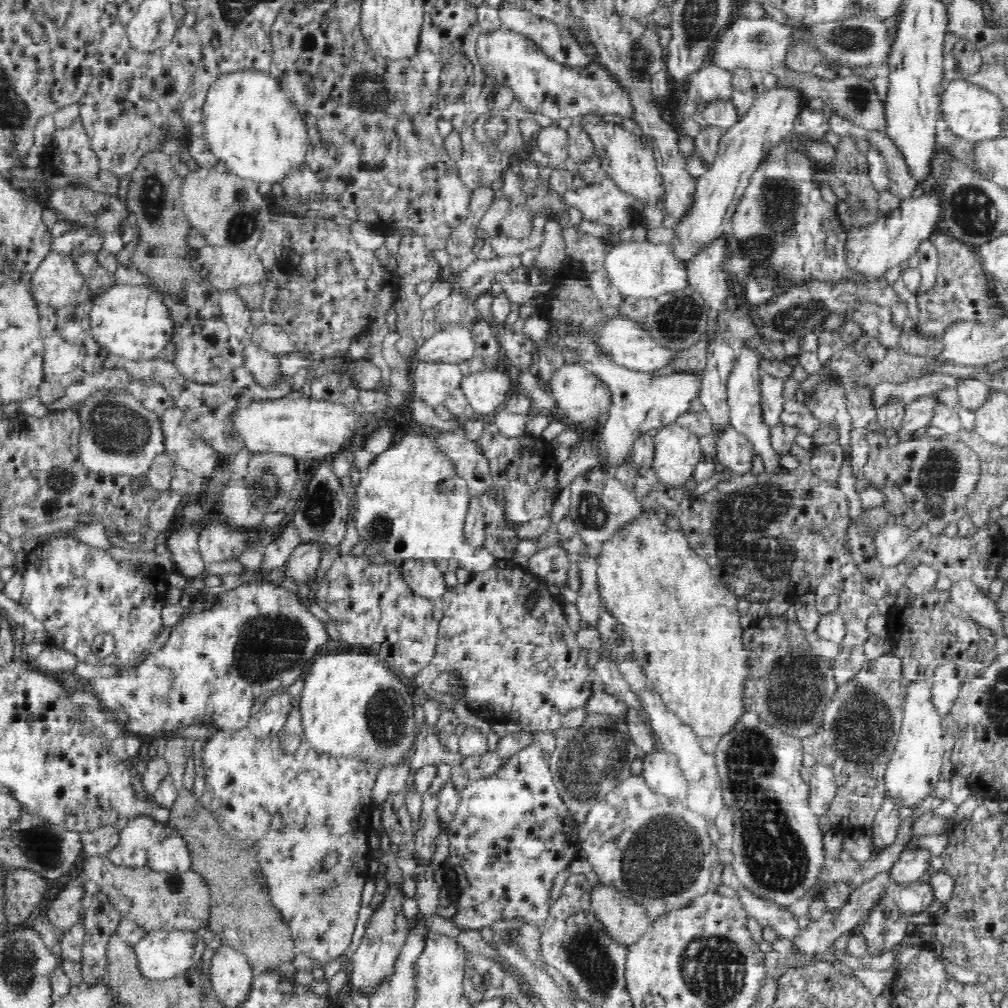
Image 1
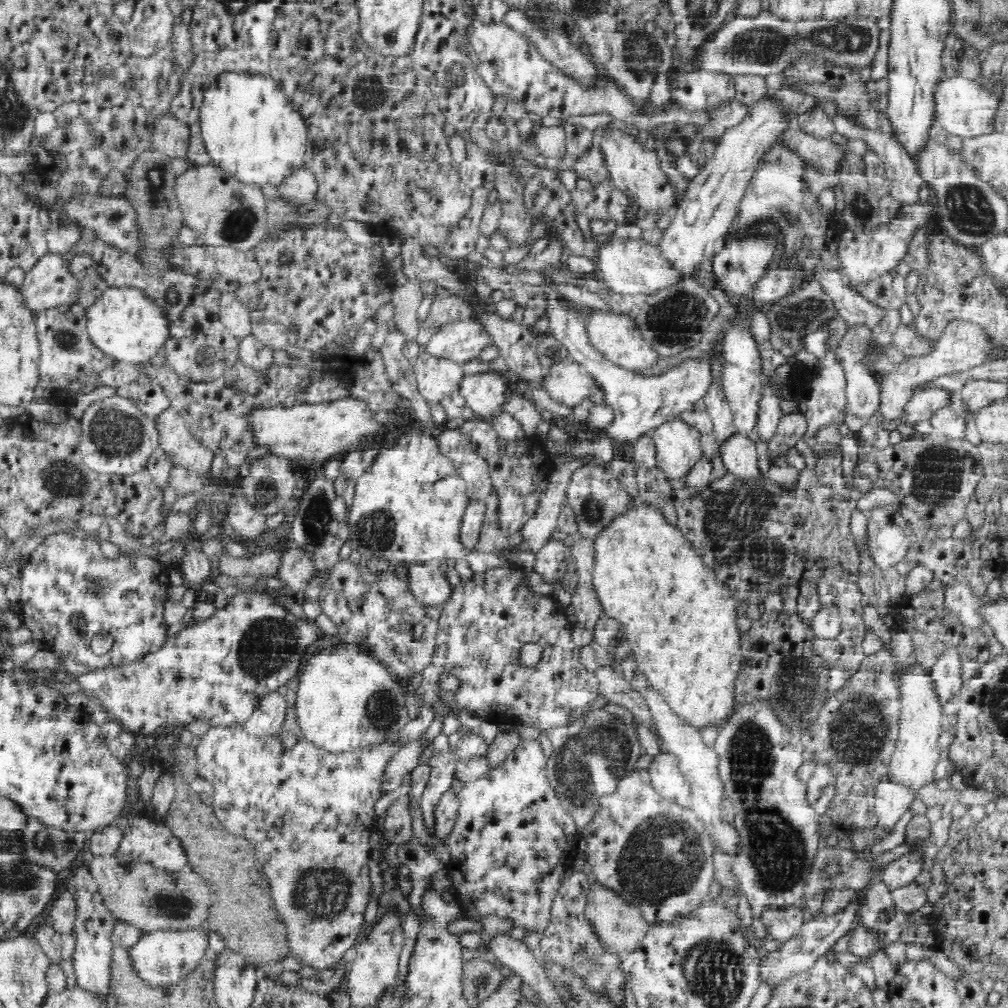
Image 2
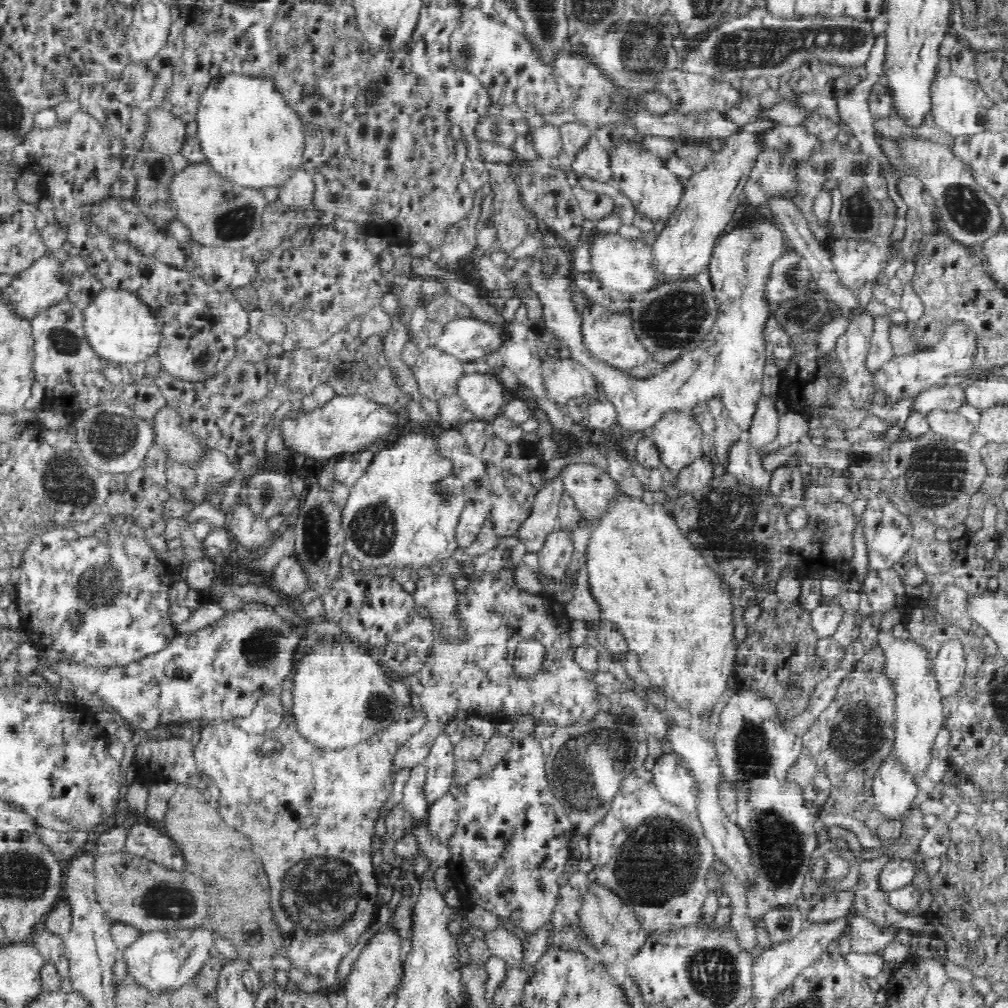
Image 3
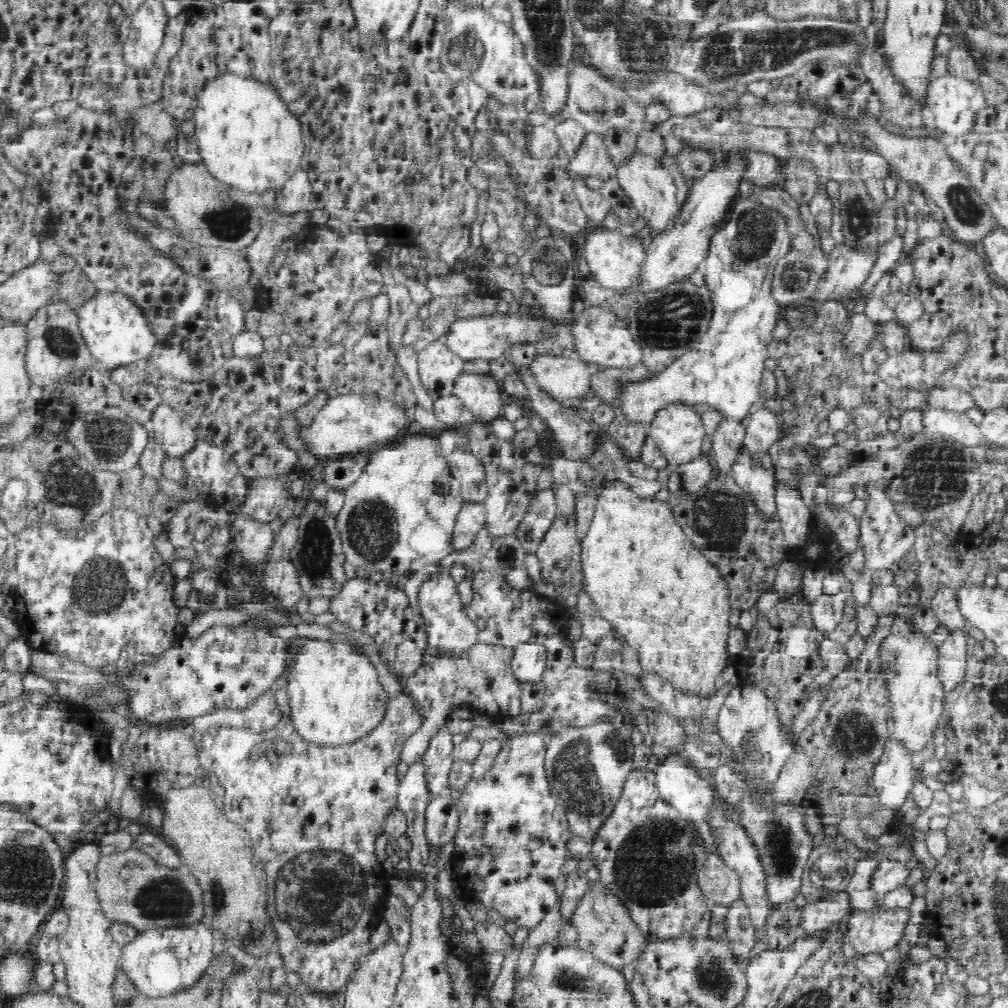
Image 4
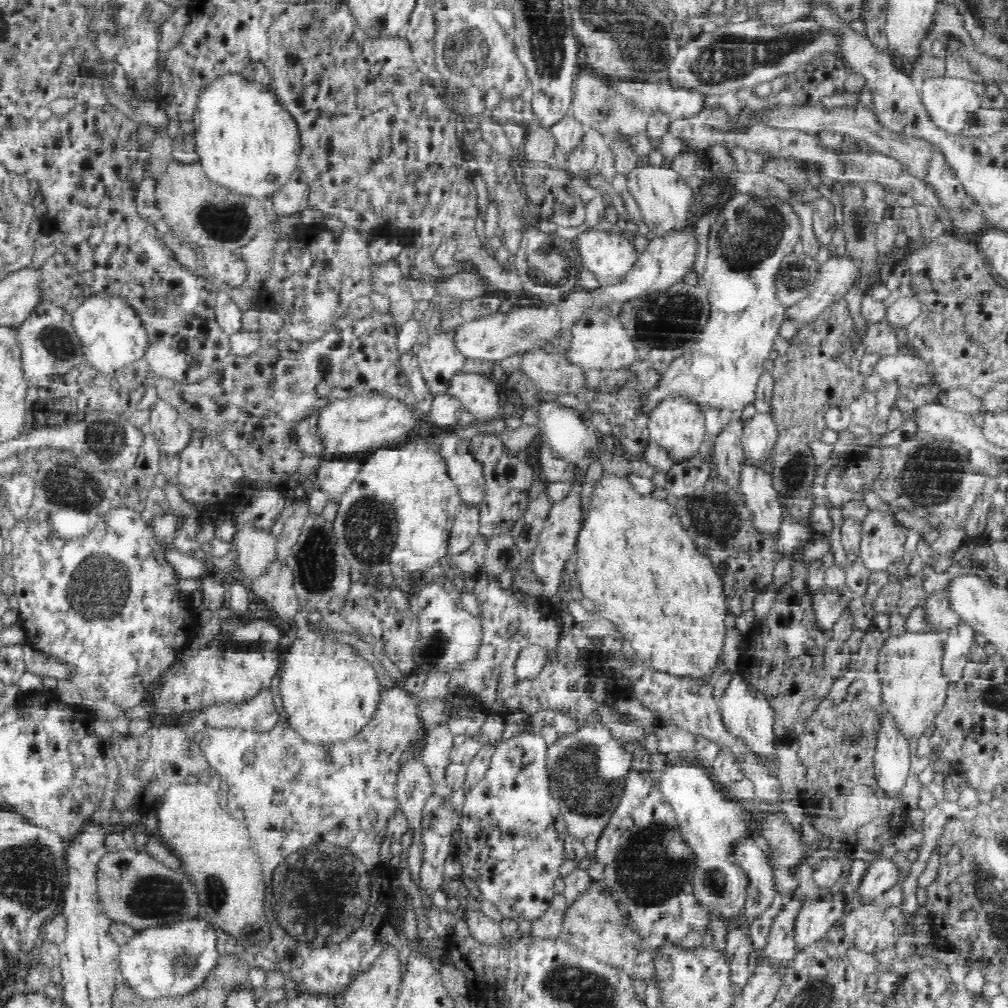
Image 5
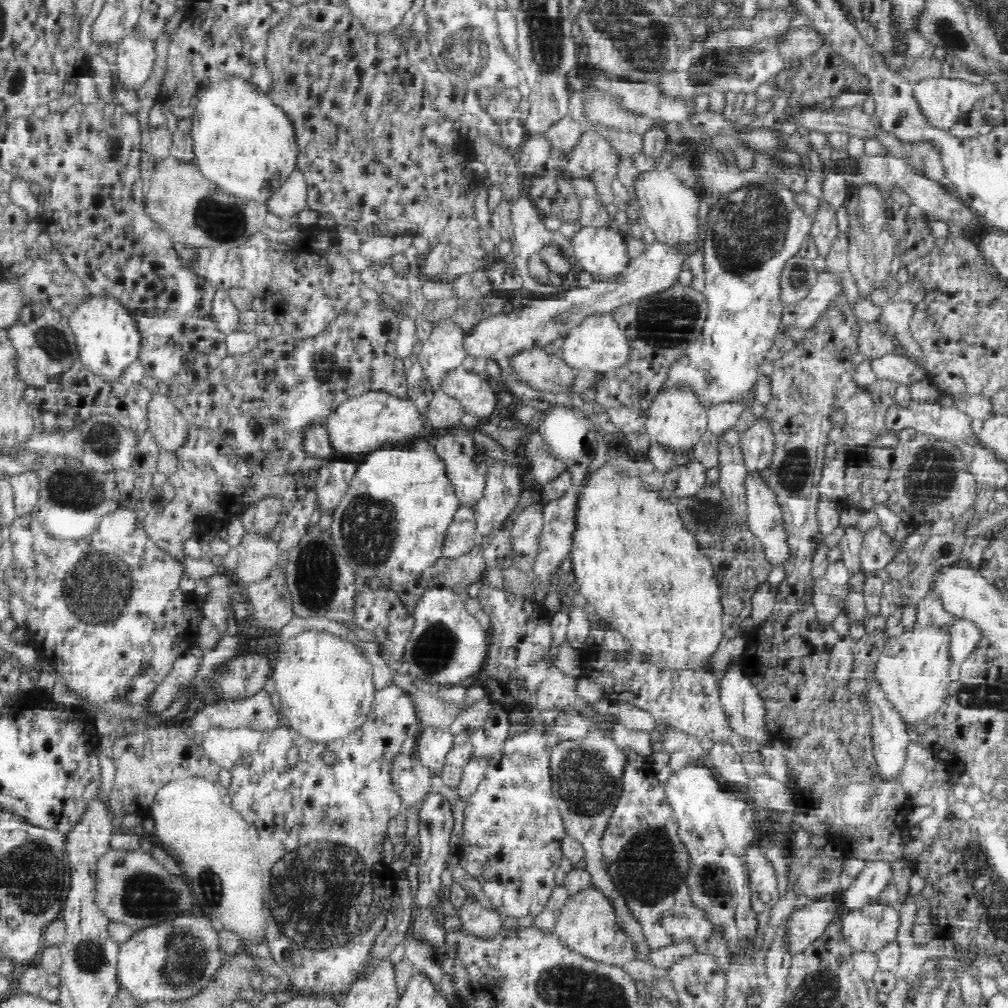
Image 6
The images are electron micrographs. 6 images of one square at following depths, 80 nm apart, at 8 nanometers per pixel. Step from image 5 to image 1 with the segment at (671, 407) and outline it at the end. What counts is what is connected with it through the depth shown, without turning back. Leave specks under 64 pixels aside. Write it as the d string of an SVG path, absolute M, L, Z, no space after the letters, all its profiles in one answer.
M677 421L663 426L653 436L653 470L666 489L680 488L691 478L703 454L699 436Z

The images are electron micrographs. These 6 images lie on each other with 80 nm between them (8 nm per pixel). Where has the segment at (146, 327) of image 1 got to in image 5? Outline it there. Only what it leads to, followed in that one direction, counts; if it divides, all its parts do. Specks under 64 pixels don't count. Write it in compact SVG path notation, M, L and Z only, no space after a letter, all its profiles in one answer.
M93 294L84 300L71 314L71 325L81 342L82 354L86 362L92 364L96 372L105 378L118 376L120 368L126 368L144 356L148 346L144 327L136 312L120 297Z

